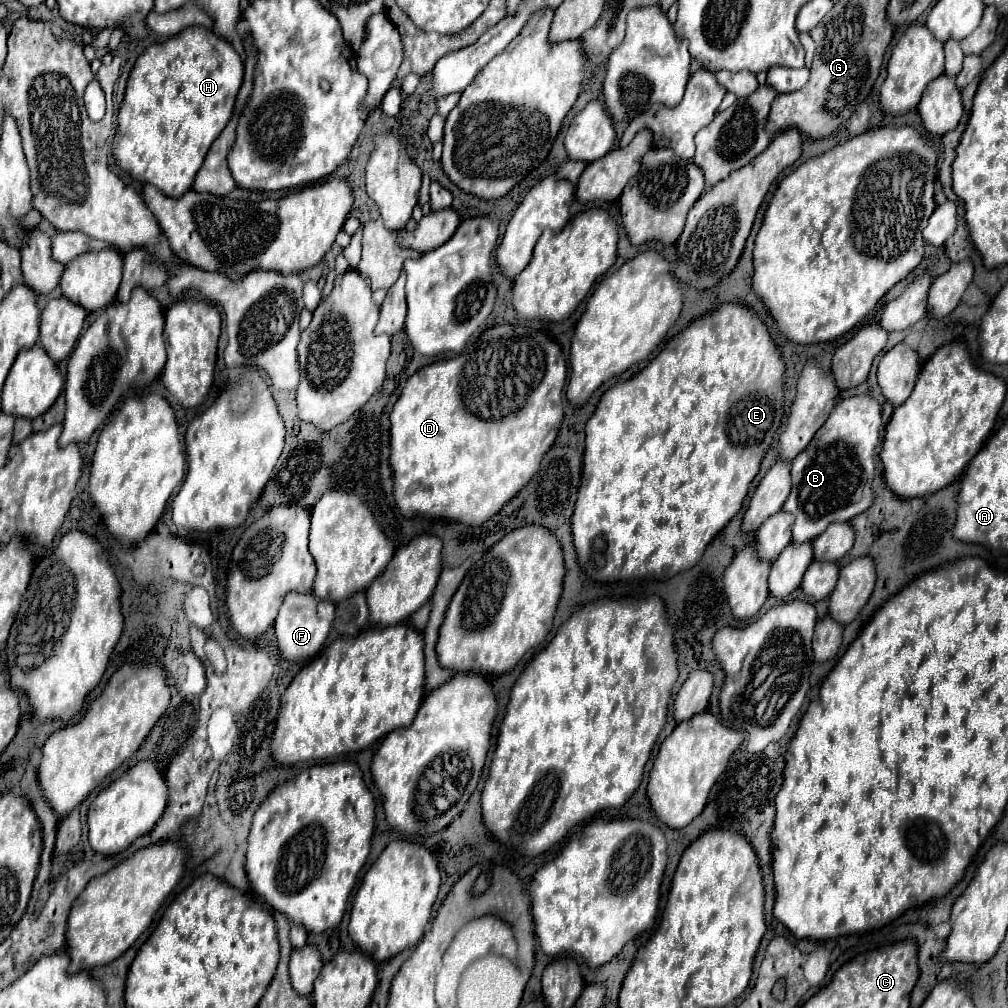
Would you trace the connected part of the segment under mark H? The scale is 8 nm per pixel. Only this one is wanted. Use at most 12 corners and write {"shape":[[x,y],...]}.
{"shape":[[205,27],[145,49],[115,163],[177,199],[231,119],[241,55]]}

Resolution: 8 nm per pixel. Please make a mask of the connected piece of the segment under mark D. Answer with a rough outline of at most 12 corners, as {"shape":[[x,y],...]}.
{"shape":[[491,327],[391,413],[405,517],[499,515],[559,433],[561,347]]}

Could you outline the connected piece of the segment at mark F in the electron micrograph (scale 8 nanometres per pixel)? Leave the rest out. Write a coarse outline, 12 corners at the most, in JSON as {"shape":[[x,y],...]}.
{"shape":[[287,595],[275,619],[281,655],[307,661],[329,635],[333,601]]}

